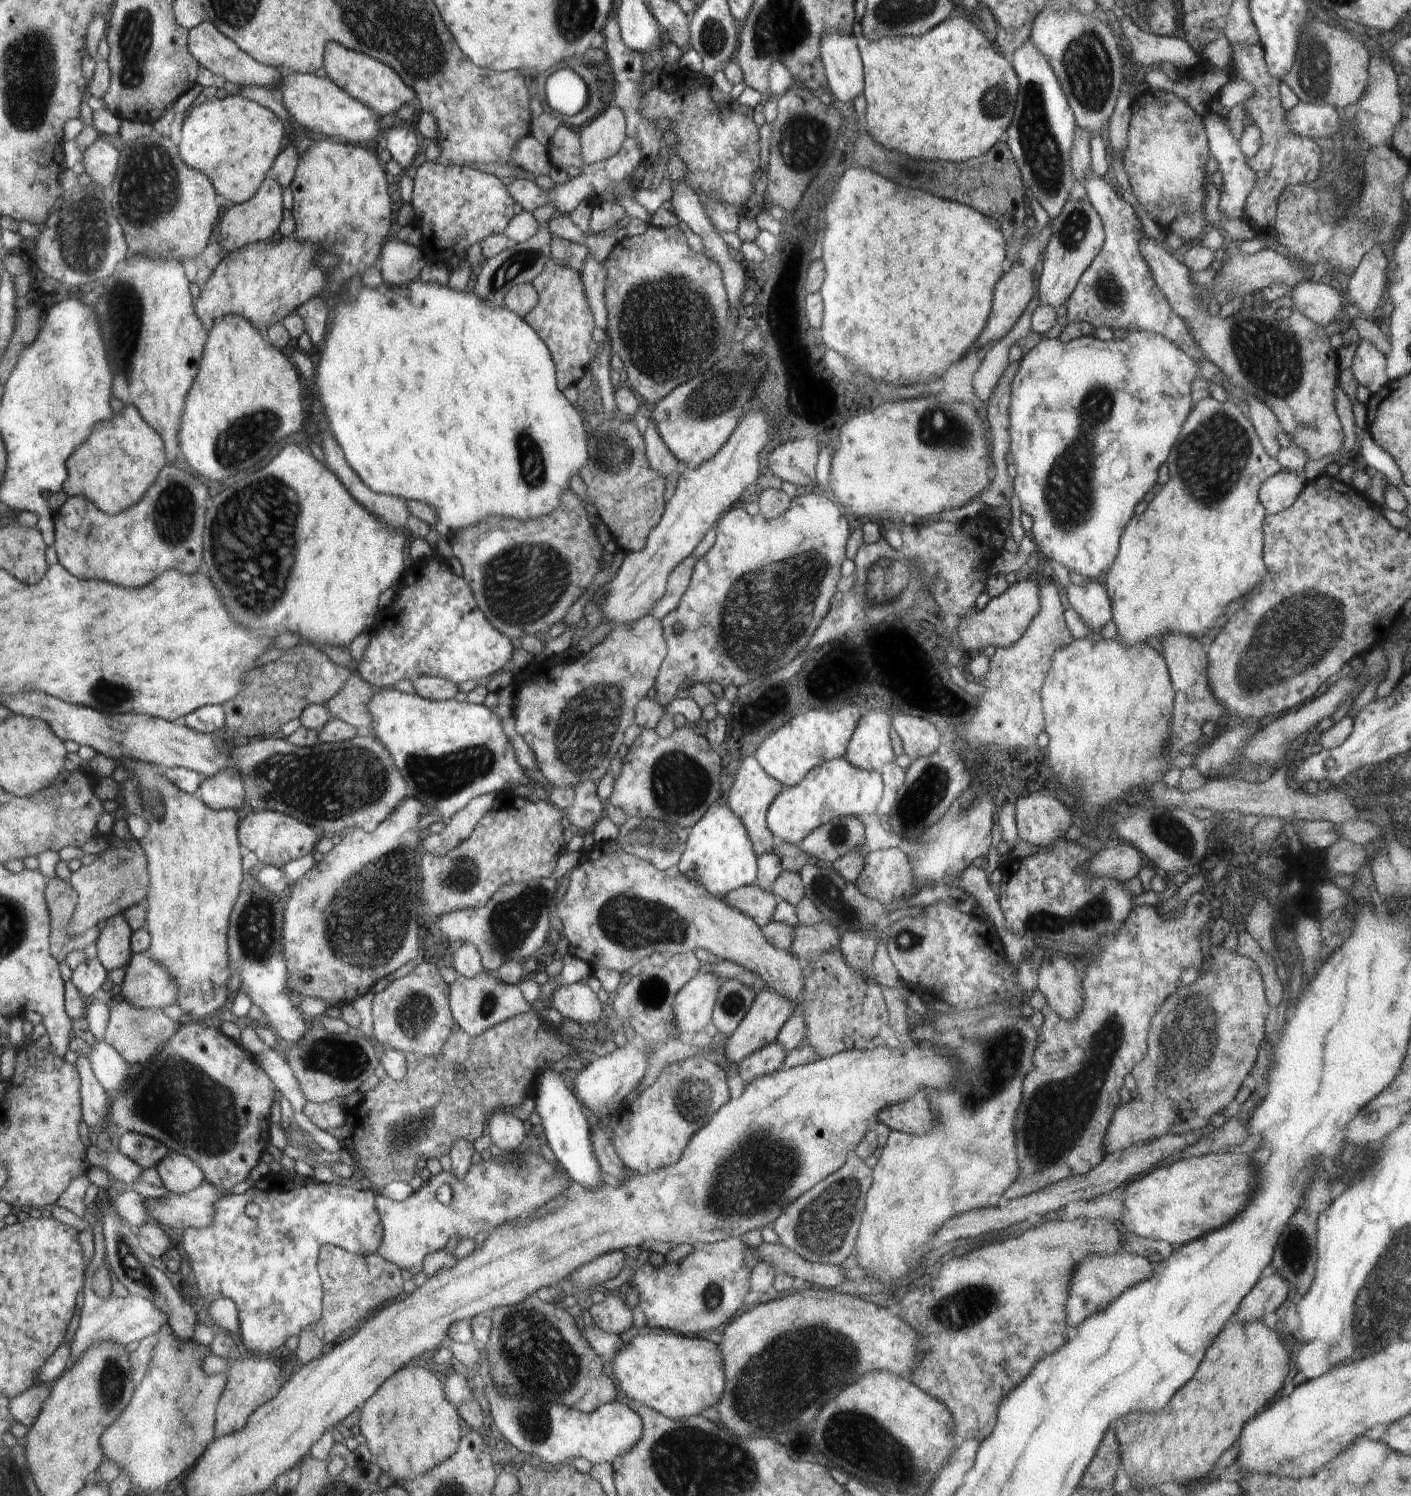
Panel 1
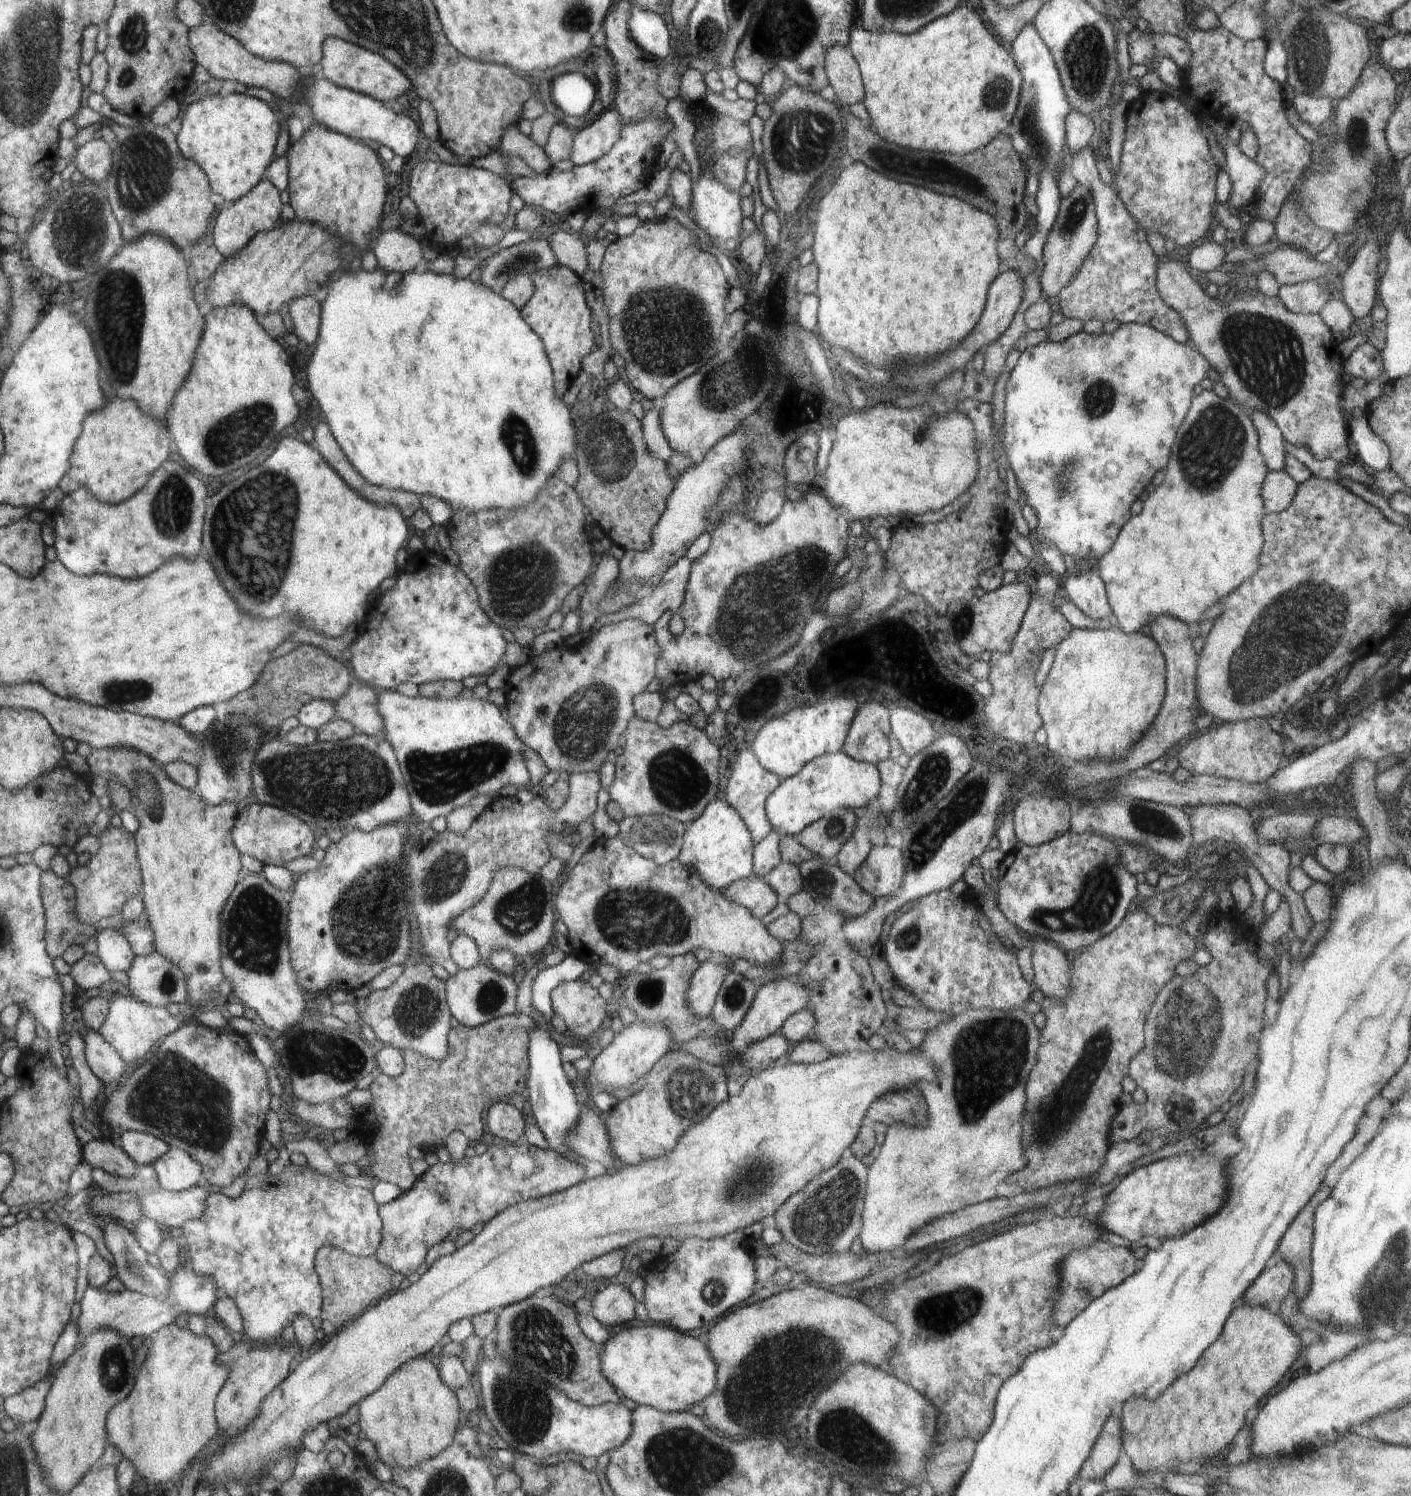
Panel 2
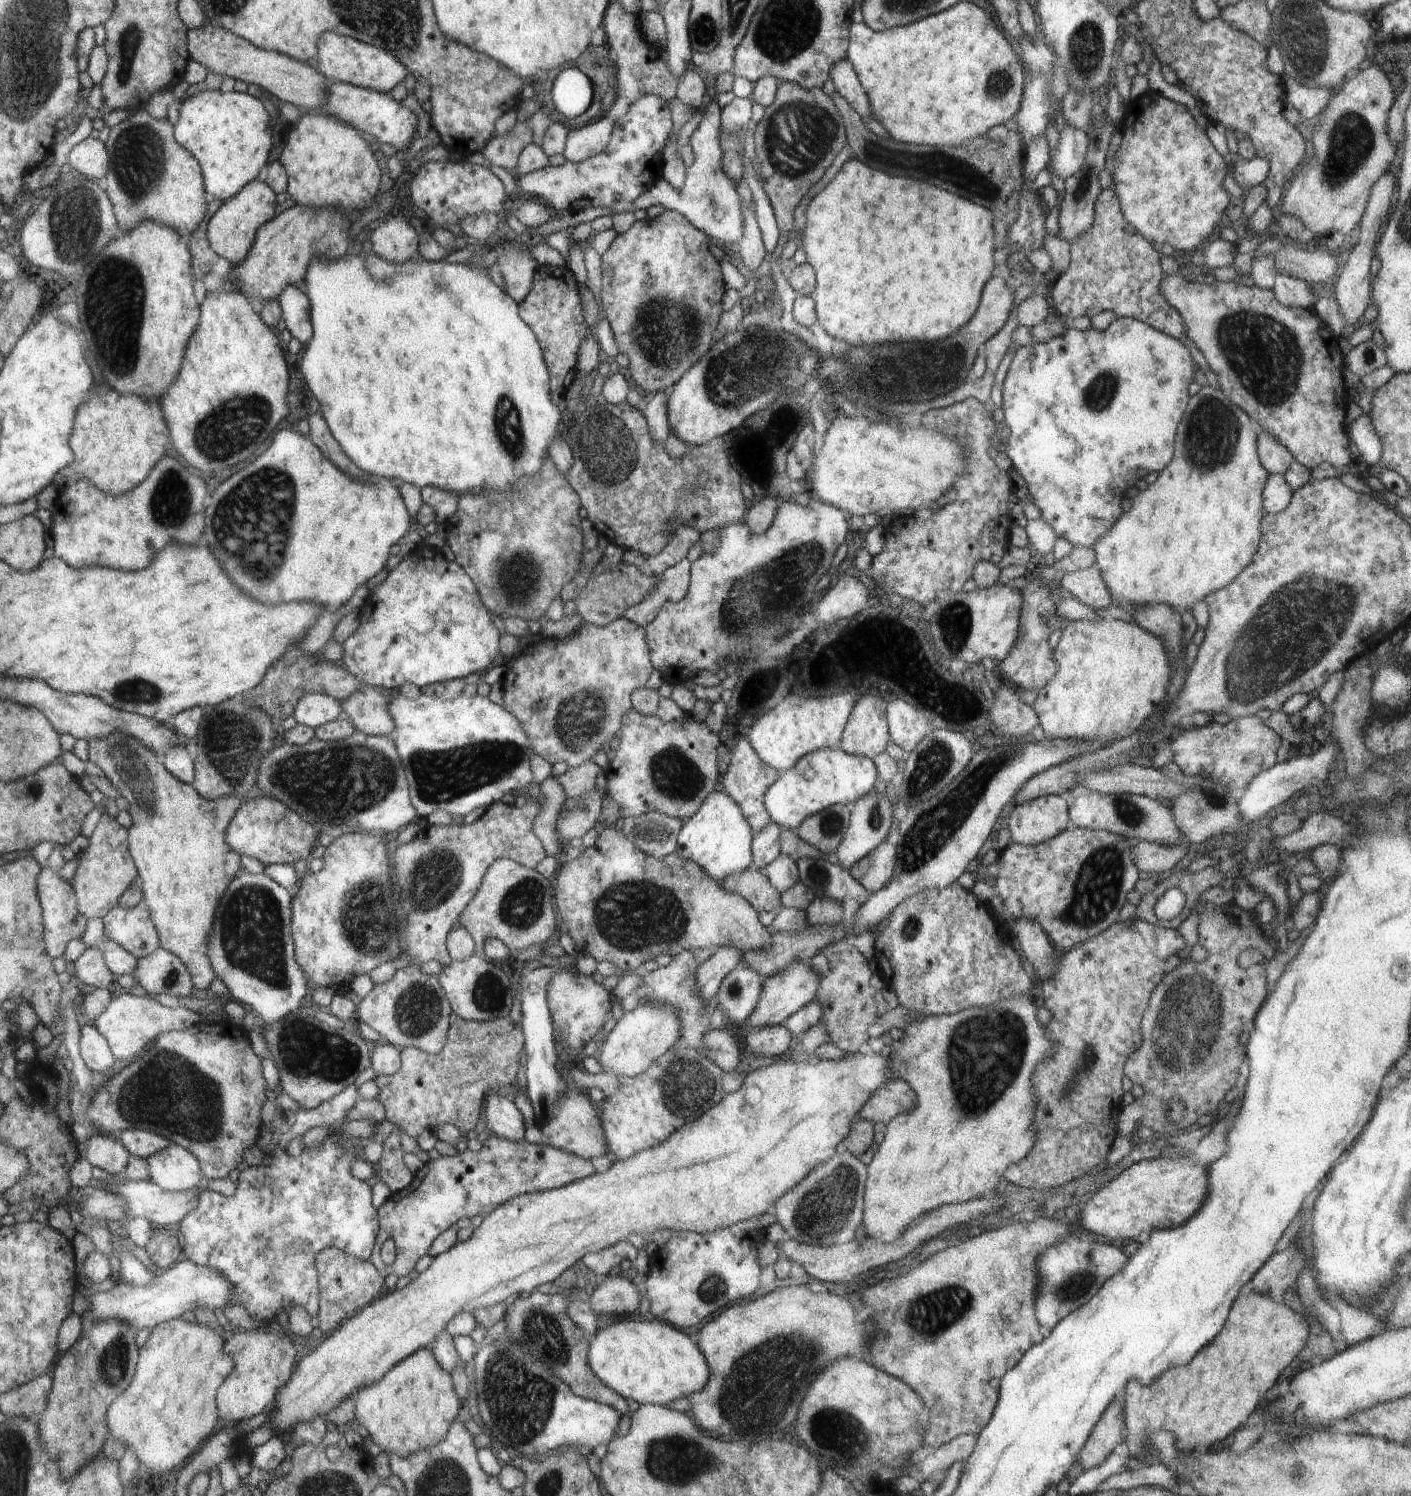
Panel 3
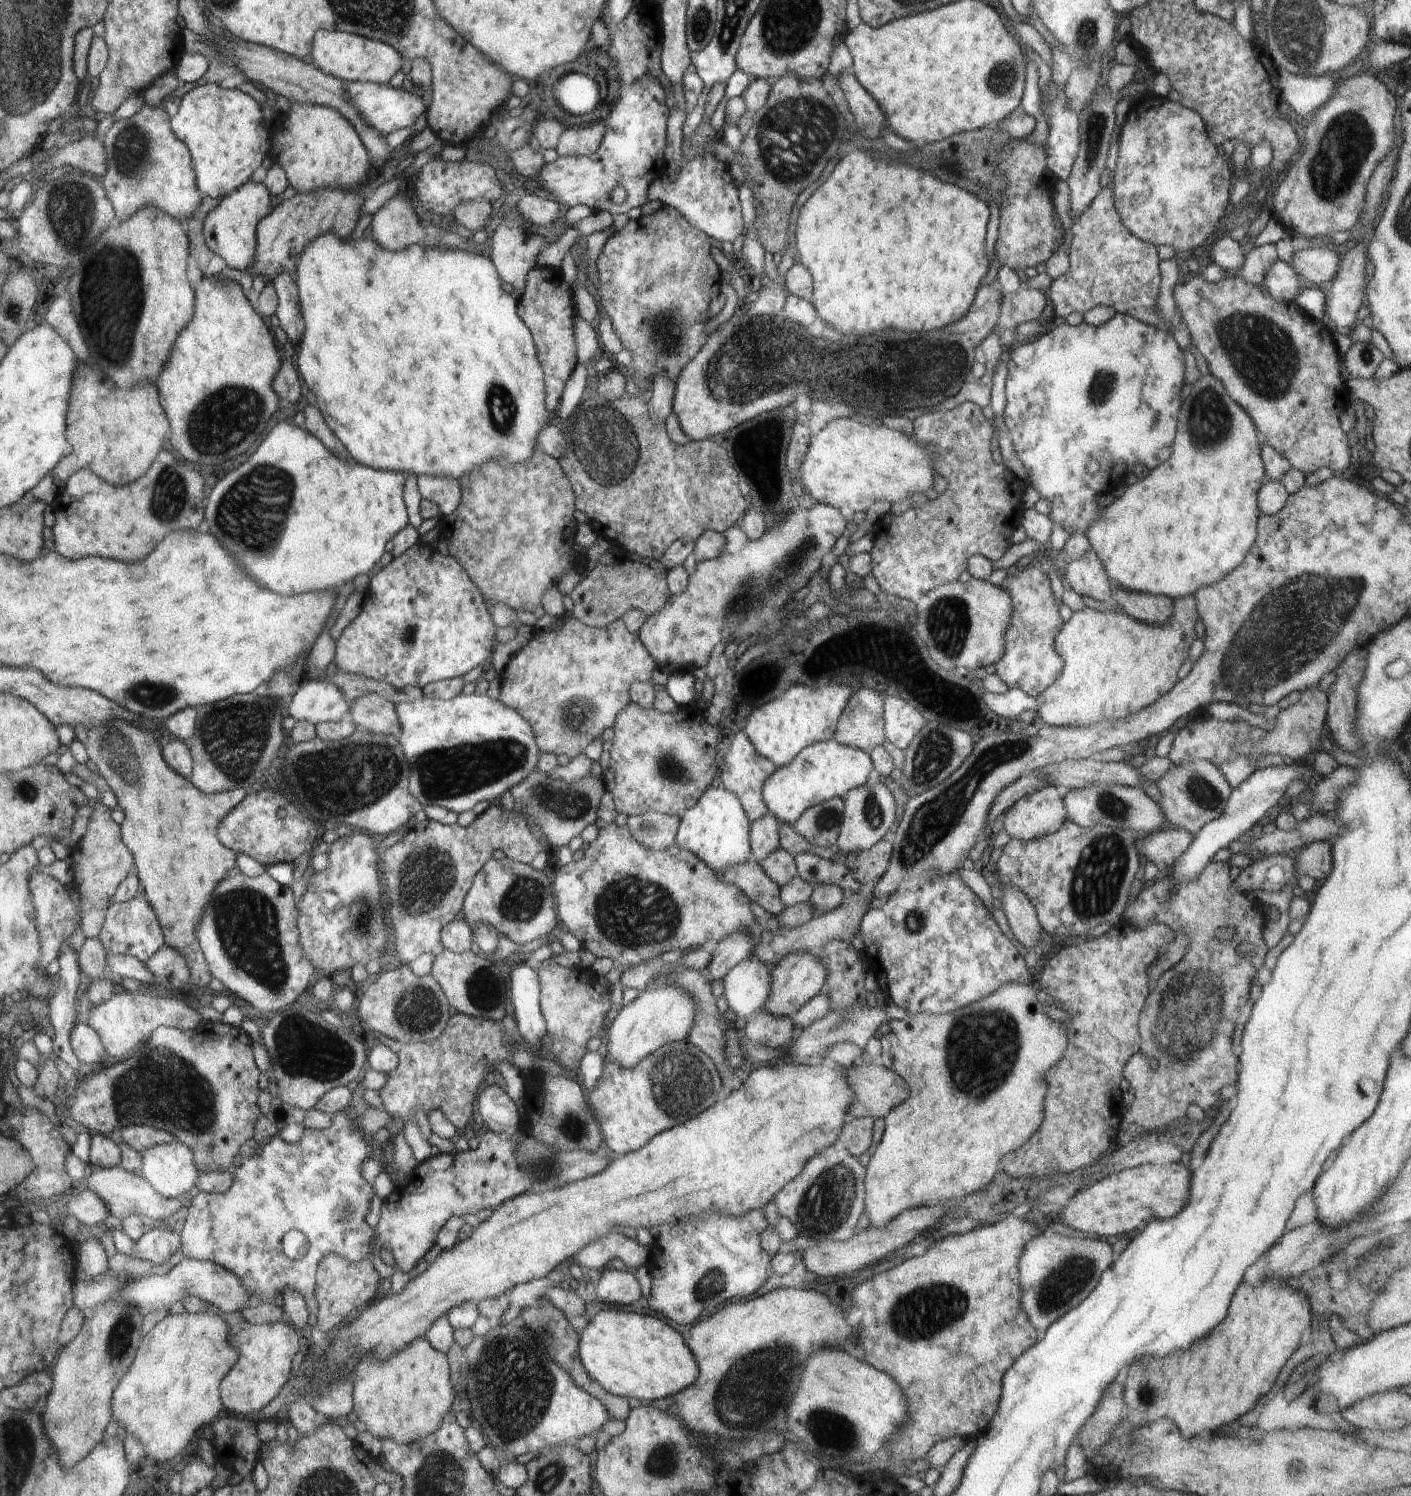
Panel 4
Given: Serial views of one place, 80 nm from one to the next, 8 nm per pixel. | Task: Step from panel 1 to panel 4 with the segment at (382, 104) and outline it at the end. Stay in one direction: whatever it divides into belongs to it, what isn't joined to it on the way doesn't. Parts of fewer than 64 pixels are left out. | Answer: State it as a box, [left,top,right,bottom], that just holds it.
[312,30,402,85]

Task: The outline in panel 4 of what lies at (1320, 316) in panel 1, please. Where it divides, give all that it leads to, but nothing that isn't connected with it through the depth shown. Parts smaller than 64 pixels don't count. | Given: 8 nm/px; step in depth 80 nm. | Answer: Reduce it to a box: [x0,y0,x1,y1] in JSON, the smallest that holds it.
[1262,259,1301,303]

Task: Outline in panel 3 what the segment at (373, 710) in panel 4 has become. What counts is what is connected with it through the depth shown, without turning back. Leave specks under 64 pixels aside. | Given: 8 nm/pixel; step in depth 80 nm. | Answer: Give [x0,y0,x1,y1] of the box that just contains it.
[341,684,393,736]

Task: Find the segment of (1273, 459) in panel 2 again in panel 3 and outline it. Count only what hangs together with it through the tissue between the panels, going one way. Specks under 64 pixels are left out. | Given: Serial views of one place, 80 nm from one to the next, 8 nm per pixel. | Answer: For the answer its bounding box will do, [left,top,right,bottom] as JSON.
[1257,429,1293,475]

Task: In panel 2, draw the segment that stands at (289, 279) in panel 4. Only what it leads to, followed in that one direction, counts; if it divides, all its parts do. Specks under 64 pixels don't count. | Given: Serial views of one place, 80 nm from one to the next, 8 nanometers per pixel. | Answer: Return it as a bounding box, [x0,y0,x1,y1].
[285,295,320,349]

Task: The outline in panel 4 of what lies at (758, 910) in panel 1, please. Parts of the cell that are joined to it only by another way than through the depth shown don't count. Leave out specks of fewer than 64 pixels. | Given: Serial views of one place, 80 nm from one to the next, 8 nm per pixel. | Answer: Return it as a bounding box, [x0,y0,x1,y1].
[724,859,786,917]

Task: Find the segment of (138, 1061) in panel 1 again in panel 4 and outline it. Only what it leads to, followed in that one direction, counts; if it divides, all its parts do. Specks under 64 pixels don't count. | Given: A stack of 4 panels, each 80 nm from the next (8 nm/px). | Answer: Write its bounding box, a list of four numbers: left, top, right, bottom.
[88,988,203,1060]

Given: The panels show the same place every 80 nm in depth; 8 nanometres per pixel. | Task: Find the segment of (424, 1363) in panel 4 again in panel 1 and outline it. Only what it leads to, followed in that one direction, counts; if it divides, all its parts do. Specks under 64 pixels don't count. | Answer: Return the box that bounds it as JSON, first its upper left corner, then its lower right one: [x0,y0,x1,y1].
[360,1366,462,1480]

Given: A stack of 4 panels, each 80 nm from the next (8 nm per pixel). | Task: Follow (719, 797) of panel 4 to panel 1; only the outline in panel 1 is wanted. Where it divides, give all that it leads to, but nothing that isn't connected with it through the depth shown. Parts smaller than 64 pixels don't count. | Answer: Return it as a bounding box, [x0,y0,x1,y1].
[677,803,758,898]

